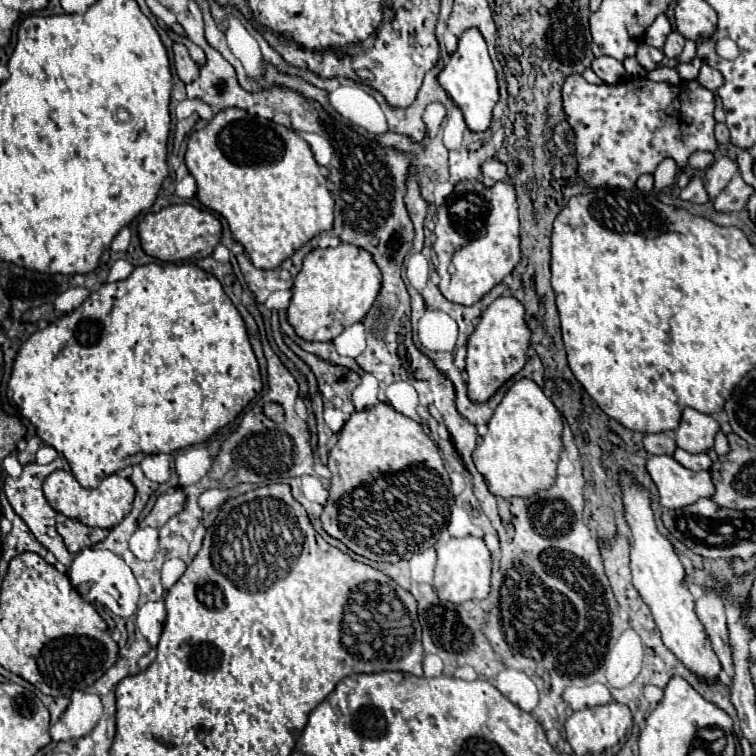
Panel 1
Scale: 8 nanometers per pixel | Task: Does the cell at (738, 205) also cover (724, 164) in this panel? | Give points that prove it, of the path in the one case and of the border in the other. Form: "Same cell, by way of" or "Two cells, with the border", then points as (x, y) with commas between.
Two cells, with the border (712, 201), (726, 188), (726, 185), (728, 185), (728, 183), (732, 180), (732, 177), (734, 177), (734, 175), (736, 175), (737, 172), (739, 172)

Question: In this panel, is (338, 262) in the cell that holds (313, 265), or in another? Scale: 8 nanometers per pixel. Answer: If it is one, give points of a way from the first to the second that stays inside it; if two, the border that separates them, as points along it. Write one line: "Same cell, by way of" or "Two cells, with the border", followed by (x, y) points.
Same cell, by way of (326, 273)

